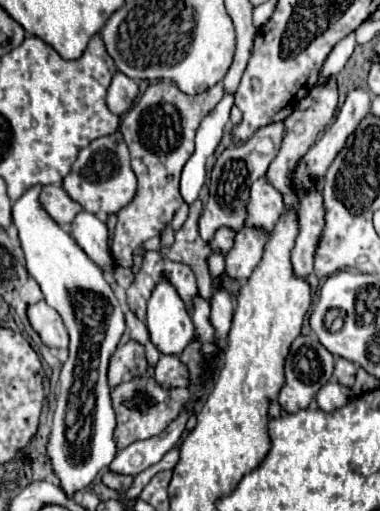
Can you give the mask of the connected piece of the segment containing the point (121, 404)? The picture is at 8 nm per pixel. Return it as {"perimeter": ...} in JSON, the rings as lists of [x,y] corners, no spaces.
{"perimeter":[[[138,375],[130,381],[116,385],[110,397],[116,413],[114,441],[118,449],[124,449],[134,441],[160,435],[180,415],[180,411],[190,399],[190,391],[186,387],[162,387],[152,375]]]}

